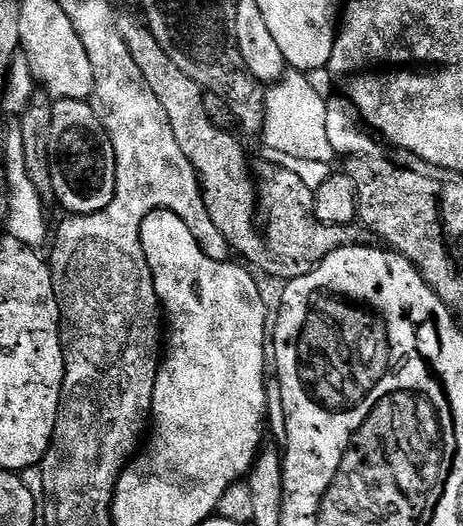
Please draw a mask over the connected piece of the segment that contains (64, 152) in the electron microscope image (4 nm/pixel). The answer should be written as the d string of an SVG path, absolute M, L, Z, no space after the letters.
M59 99L54 102L55 117L51 120L51 181L56 202L66 207L70 216L94 215L115 197L115 149L111 145L111 137L107 137L107 129L103 129L103 121L95 117L95 109L83 99Z

